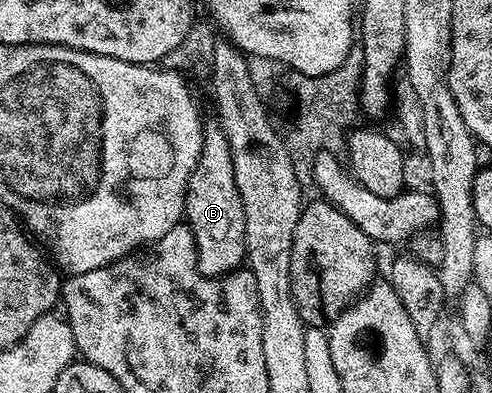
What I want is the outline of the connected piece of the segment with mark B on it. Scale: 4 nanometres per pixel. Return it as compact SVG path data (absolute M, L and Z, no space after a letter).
M212 125L205 126L201 155L185 189L183 218L195 236L199 272L209 278L220 278L245 262L245 217L239 188L235 188L235 168L231 164L227 136L220 125Z

